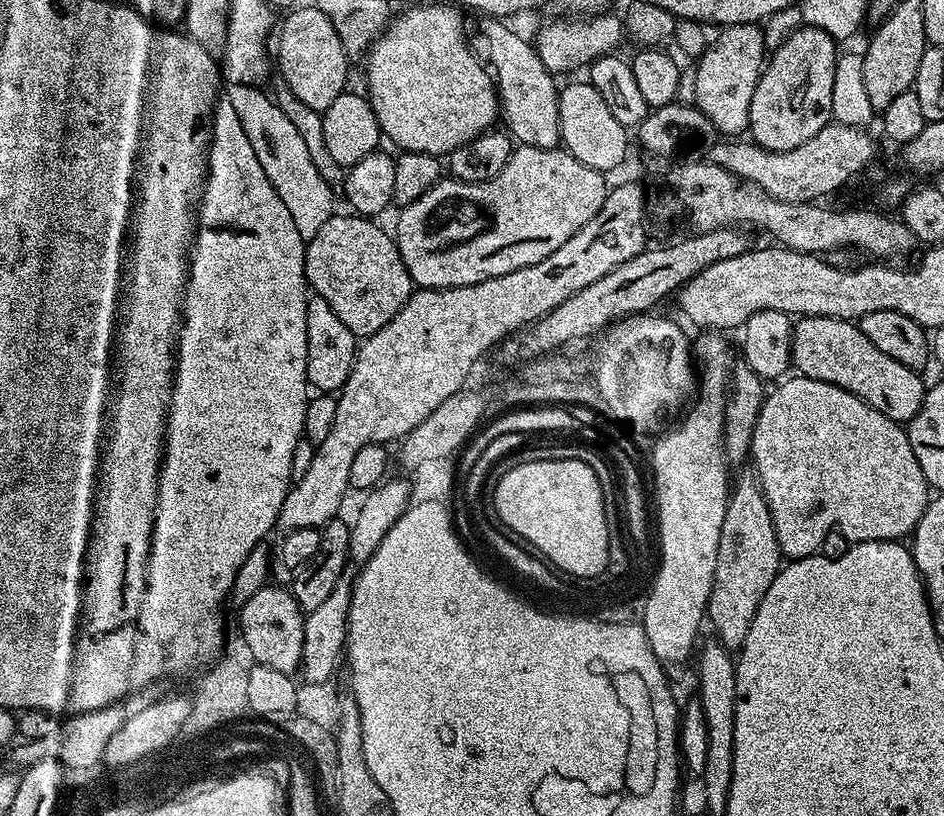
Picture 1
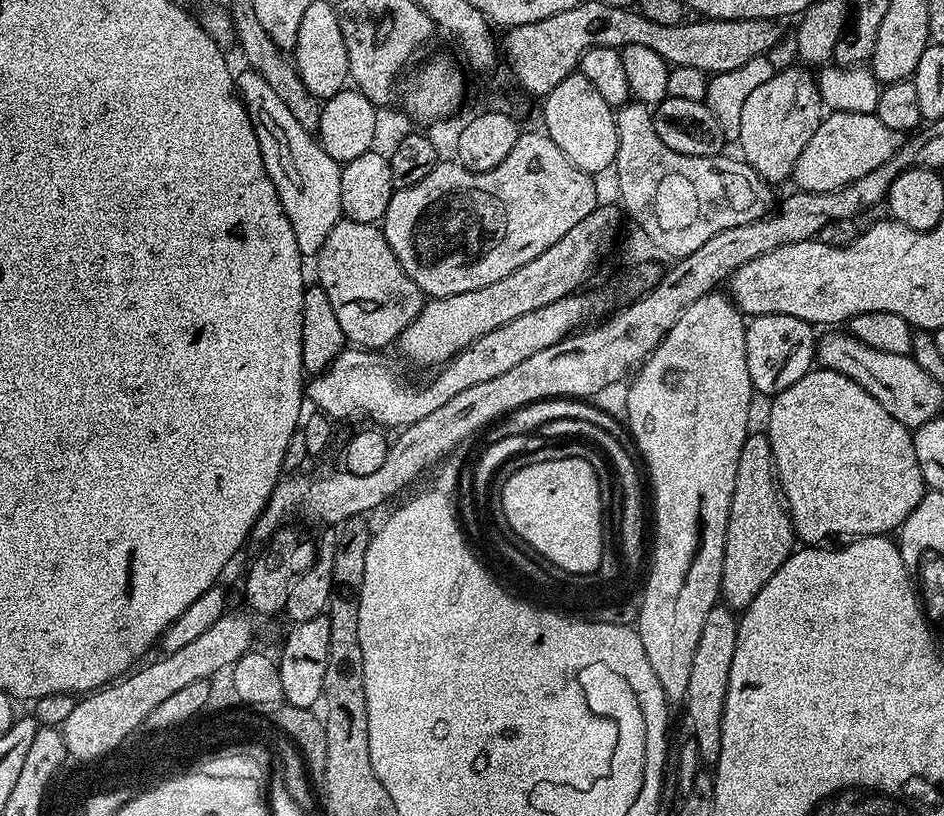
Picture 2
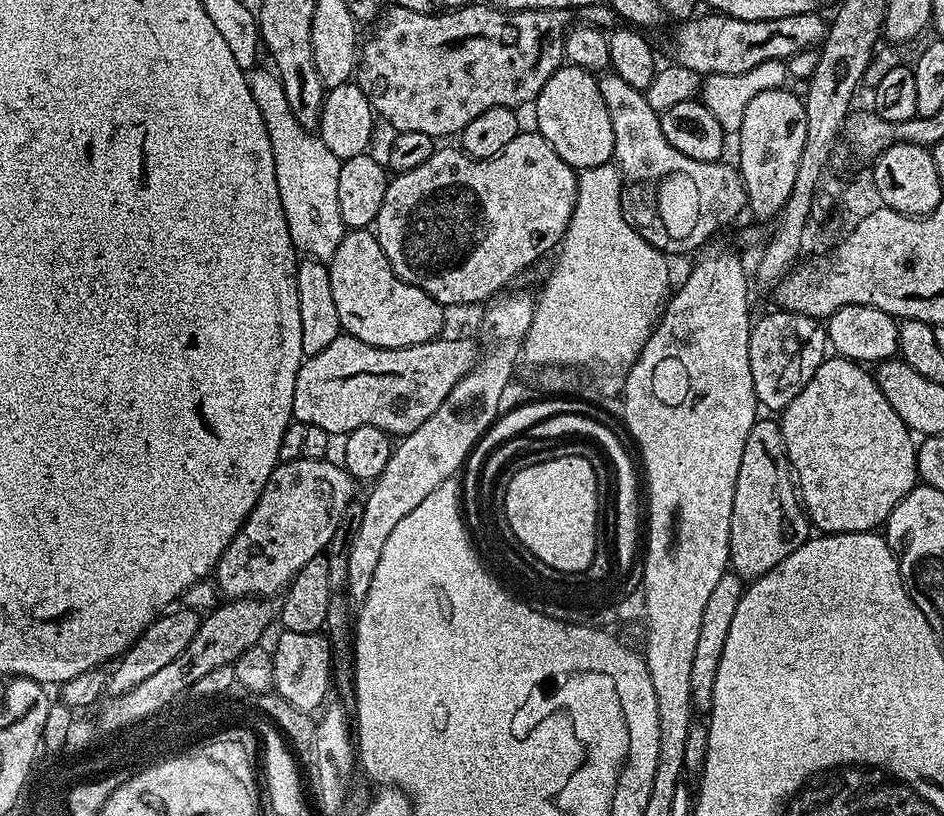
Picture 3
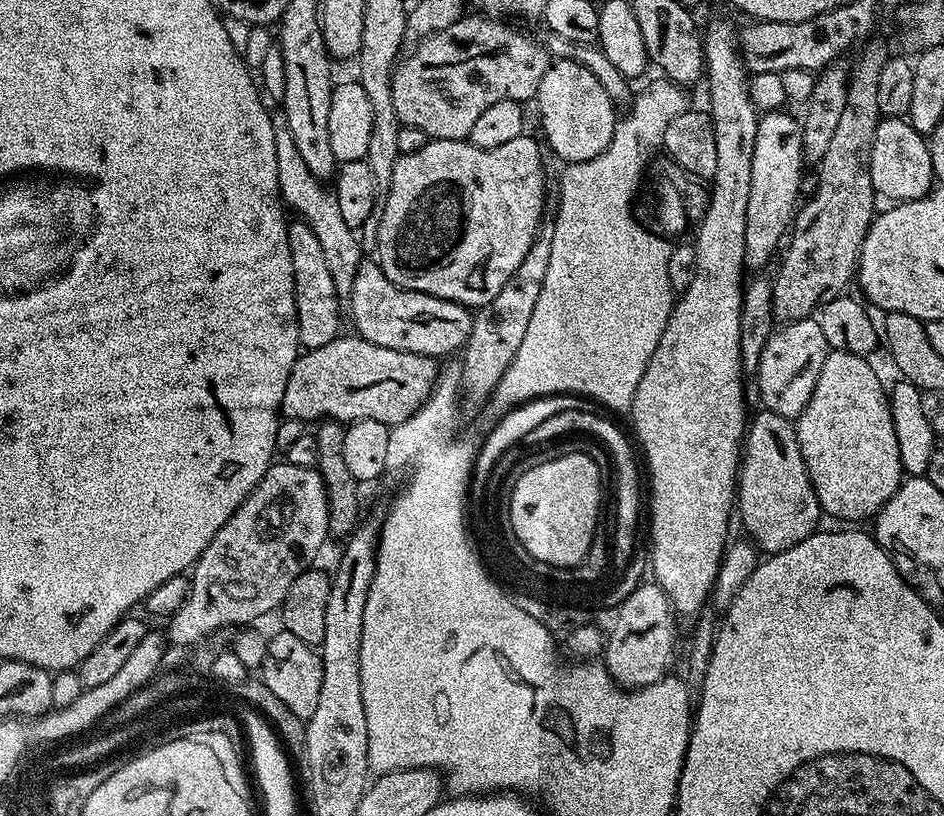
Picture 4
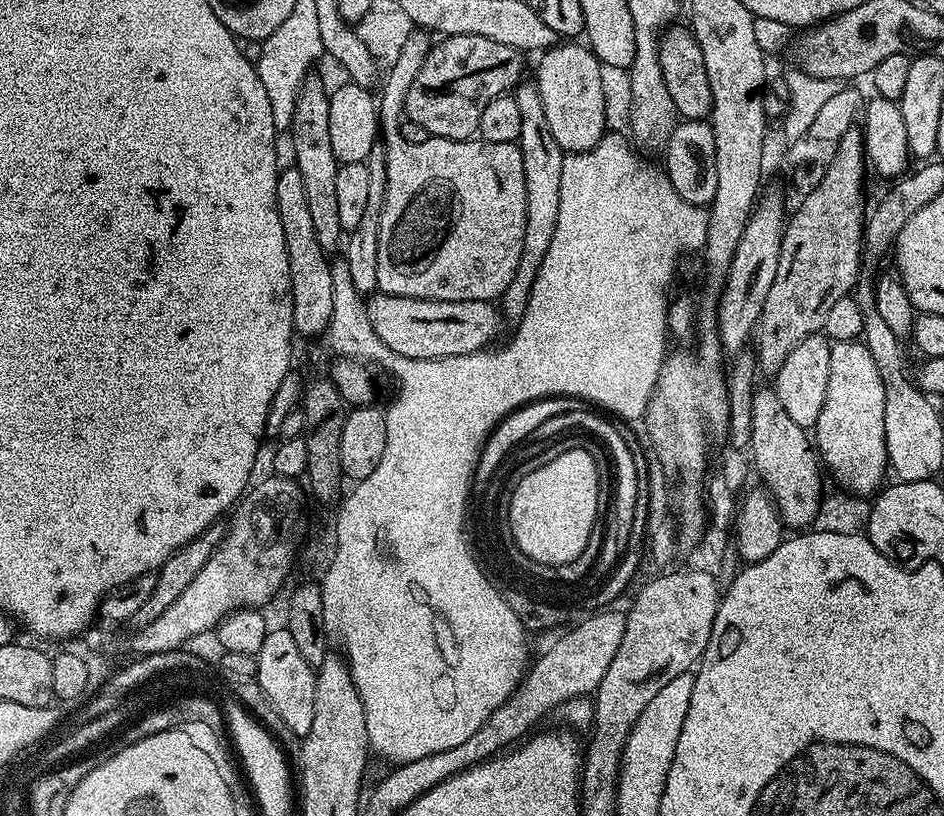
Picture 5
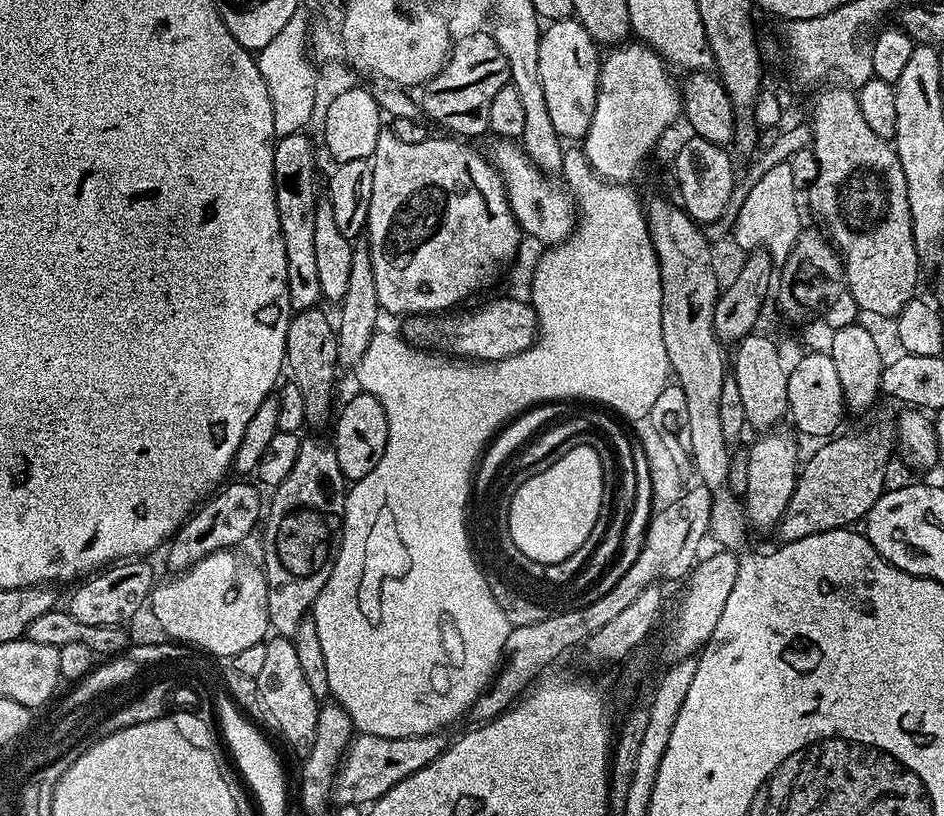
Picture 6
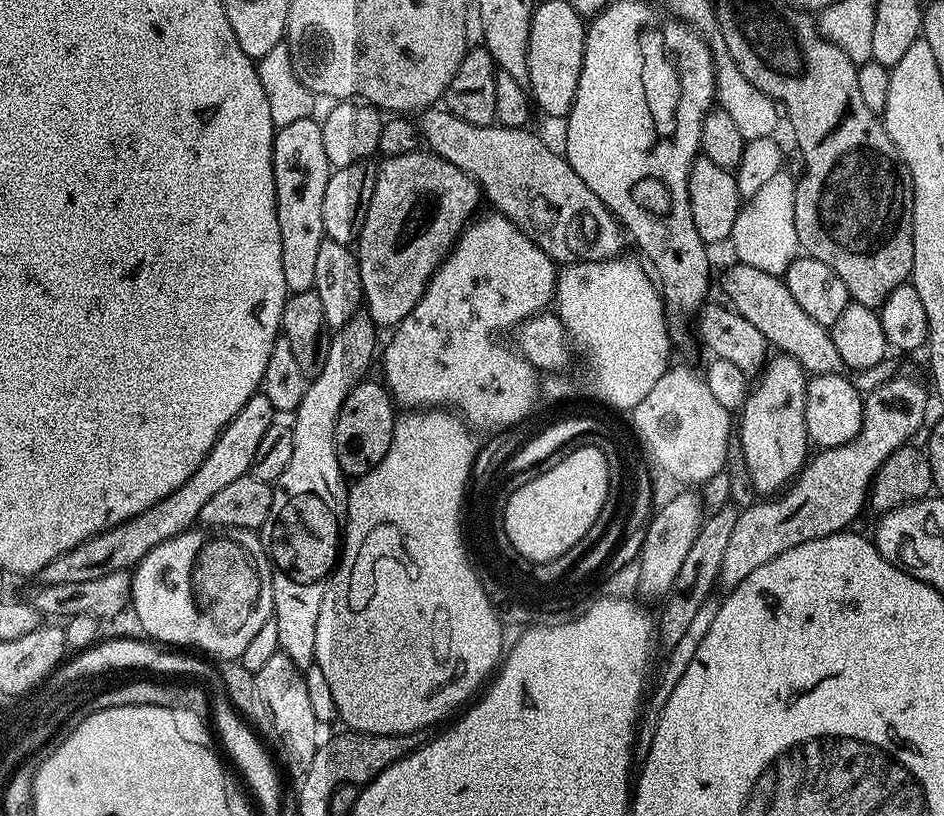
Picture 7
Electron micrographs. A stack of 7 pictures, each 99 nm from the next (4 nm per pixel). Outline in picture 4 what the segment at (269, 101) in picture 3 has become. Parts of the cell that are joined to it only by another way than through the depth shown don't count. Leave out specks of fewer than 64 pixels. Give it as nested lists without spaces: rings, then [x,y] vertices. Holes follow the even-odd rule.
[[[280,126],[276,129],[276,153],[278,154],[278,186],[280,199],[289,209],[296,211],[295,215],[305,220],[314,230],[315,237],[322,245],[324,257],[330,278],[334,278],[334,286],[342,298],[350,294],[354,284],[354,274],[362,263],[362,240],[346,222],[342,222],[342,214],[338,211],[336,193],[320,177],[310,174],[310,166],[306,166],[302,154],[298,154],[298,146],[294,146],[294,138],[287,128]]]

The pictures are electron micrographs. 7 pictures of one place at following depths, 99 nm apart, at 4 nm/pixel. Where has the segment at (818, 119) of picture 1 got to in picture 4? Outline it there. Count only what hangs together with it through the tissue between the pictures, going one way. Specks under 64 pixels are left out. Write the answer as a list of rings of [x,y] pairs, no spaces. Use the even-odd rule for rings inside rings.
[[[787,110],[777,111],[765,111],[763,115],[759,117],[760,125],[758,126],[758,134],[754,138],[754,162],[750,162],[750,203],[746,205],[746,254],[744,255],[744,267],[745,269],[752,270],[752,268],[758,268],[754,270],[764,270],[764,267],[772,260],[772,255],[776,252],[776,247],[781,244],[782,241],[789,235],[790,229],[793,225],[793,217],[798,211],[798,201],[796,199],[800,196],[800,171],[806,168],[806,161],[803,150],[803,134],[801,132],[801,121],[796,120],[791,116]]]

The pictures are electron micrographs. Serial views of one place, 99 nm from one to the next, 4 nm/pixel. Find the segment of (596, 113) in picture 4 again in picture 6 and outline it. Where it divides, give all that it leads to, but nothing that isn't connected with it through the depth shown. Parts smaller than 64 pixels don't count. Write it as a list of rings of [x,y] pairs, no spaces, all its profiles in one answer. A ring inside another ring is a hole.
[[[575,18],[551,21],[541,31],[538,74],[542,77],[542,90],[546,93],[546,107],[554,122],[554,130],[558,130],[565,141],[583,141],[588,133],[590,118],[594,118],[601,63],[601,49]]]

